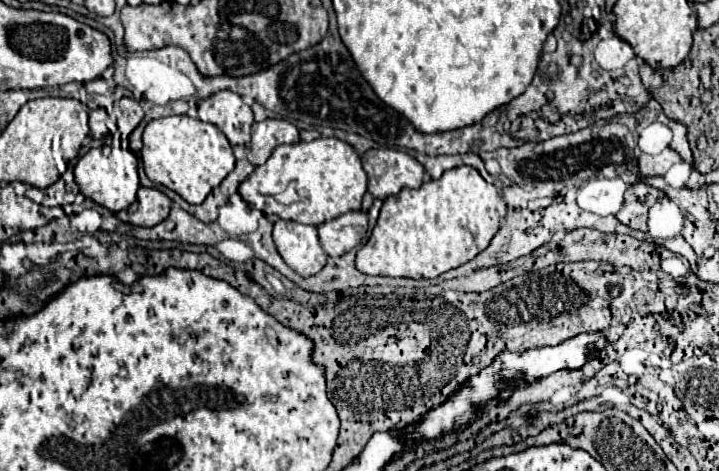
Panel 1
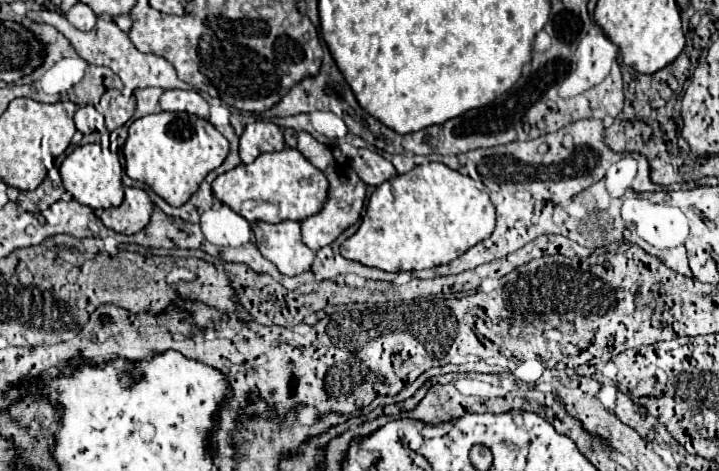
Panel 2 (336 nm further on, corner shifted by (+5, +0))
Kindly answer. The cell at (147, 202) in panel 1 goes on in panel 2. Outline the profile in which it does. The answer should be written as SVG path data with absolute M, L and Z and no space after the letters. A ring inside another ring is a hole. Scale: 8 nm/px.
M125 187L123 203L119 207L105 209L101 215L101 221L105 223L105 227L117 233L133 235L145 229L145 225L151 219L151 211L153 211L153 201L143 189Z

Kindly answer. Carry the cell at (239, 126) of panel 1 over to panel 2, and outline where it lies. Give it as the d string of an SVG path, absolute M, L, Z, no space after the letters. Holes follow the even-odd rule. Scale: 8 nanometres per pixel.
M169 89L163 93L159 107L163 111L185 111L201 119L209 119L209 103L195 89L189 89L189 91Z

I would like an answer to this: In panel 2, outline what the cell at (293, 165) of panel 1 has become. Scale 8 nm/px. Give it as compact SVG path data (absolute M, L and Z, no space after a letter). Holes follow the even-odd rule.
M283 149L275 153L261 153L253 163L237 165L235 169L219 175L213 181L213 193L235 213L243 215L249 223L267 221L303 221L321 211L327 201L329 181L309 159L297 149Z

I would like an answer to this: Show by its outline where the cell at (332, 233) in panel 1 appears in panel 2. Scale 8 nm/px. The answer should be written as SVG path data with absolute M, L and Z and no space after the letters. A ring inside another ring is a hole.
M299 133L297 149L317 169L321 169L325 173L325 177L329 179L329 197L327 197L327 203L323 205L321 213L311 215L305 221L301 221L301 237L303 237L303 243L309 249L317 251L321 247L331 245L345 229L349 229L353 223L357 223L357 219L361 217L363 201L365 201L365 183L357 177L357 173L351 167L351 161L341 153L341 149L337 145L321 145L309 133Z

